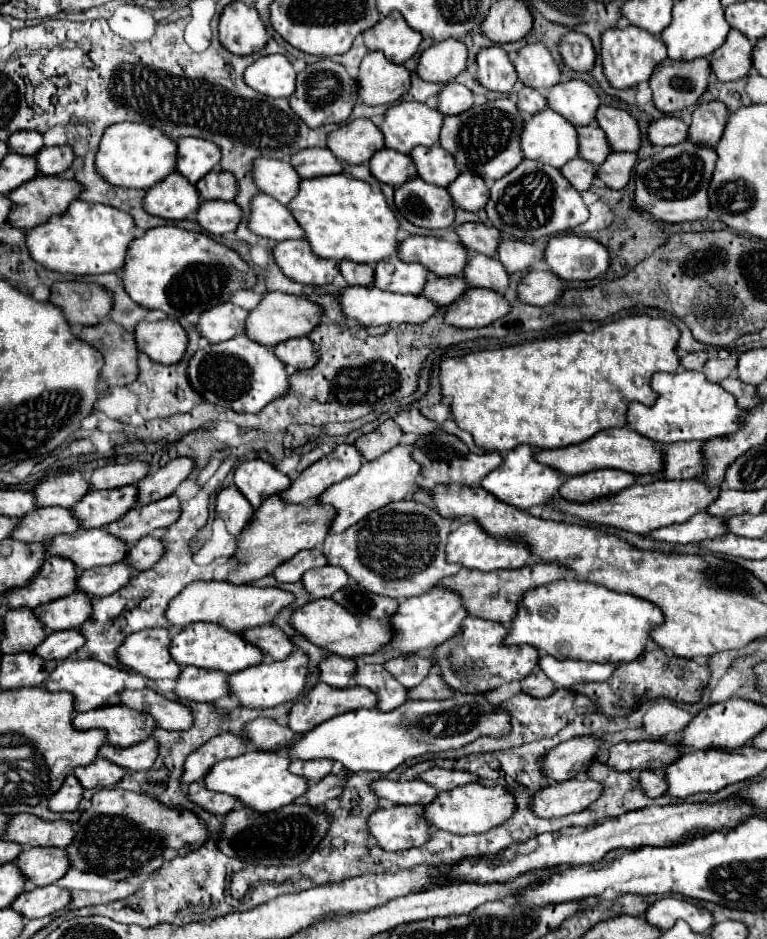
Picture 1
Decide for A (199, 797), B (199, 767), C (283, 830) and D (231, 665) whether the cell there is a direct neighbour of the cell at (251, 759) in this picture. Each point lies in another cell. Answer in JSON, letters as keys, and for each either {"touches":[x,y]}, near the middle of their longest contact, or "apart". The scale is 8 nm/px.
{"A":{"touches":[220,792]},"B":{"touches":[222,760]},"C":{"touches":[269,811]},"D":"apart"}

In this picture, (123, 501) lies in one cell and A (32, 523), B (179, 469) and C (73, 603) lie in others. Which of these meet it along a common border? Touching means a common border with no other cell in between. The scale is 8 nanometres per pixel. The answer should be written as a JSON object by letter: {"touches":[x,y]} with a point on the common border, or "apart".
{"A":{"touches":[75,517]},"B":{"touches":[138,493]},"C":"apart"}

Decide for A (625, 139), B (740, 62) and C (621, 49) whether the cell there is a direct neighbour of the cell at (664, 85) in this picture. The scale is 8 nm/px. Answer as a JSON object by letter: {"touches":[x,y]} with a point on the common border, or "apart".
{"A":"apart","B":{"touches":[711,66]},"C":{"touches":[655,67]}}

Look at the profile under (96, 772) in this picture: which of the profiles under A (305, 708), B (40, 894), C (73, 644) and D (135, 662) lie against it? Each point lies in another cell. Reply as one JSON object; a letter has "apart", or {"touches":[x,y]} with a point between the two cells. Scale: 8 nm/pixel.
{"A":"apart","B":"apart","C":"apart","D":"apart"}

